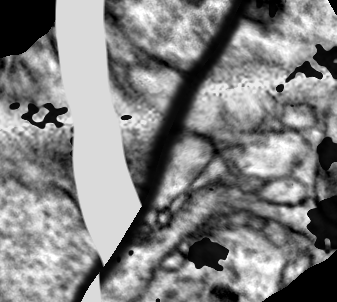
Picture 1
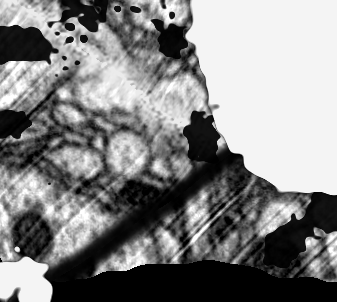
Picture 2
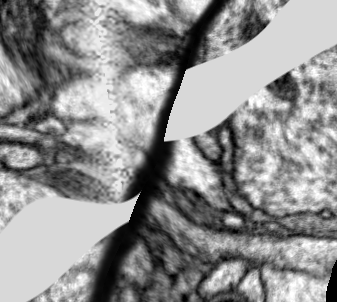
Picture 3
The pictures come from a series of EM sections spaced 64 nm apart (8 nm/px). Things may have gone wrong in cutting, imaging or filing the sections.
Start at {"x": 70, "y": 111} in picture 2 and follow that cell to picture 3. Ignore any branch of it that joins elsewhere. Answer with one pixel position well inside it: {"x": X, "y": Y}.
{"x": 49, "y": 126}

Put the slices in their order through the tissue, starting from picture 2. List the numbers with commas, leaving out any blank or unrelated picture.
2, 1, 3

